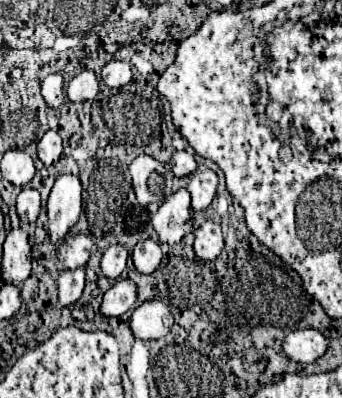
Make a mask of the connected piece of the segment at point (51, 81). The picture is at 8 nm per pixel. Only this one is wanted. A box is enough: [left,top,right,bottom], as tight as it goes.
[42,74,64,108]

